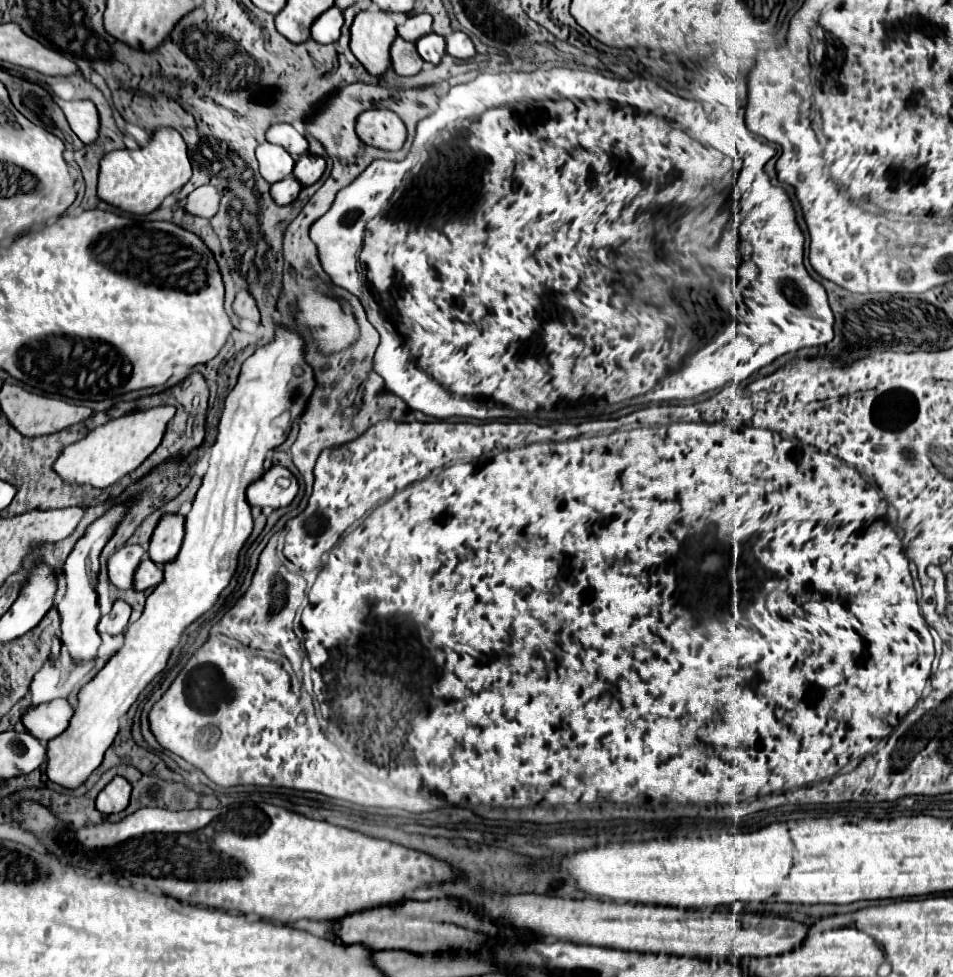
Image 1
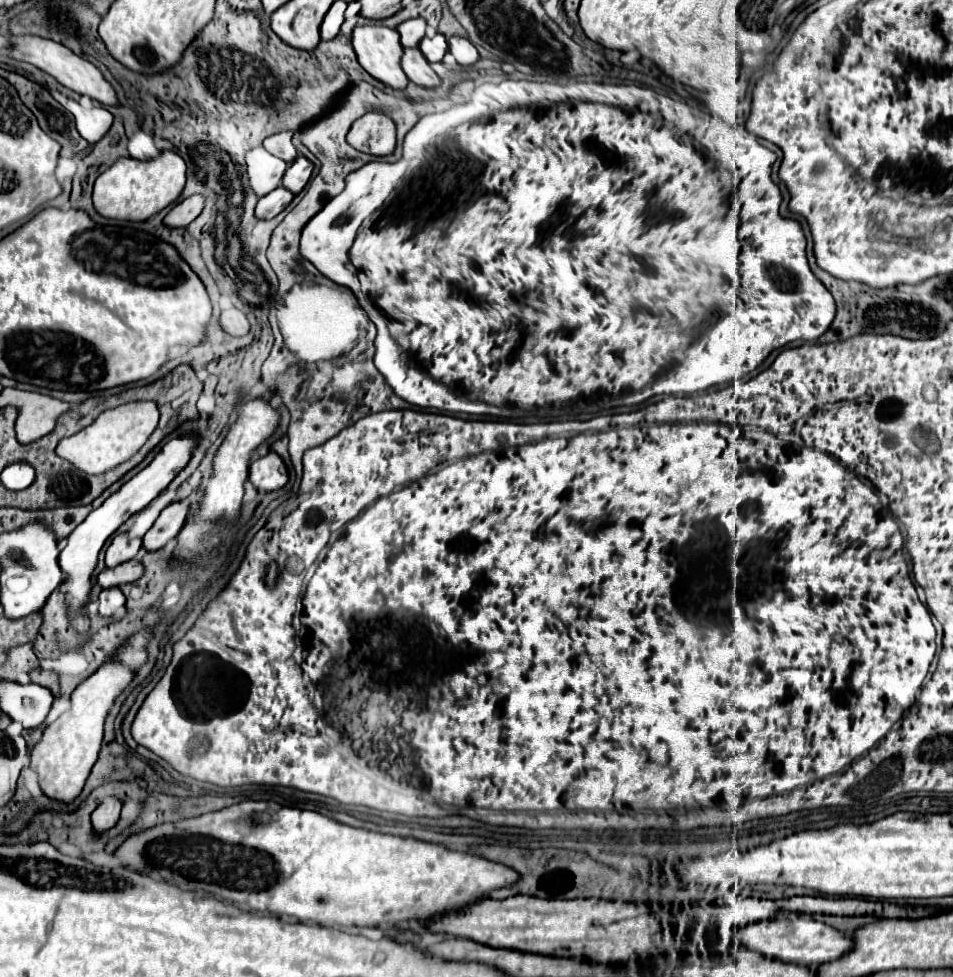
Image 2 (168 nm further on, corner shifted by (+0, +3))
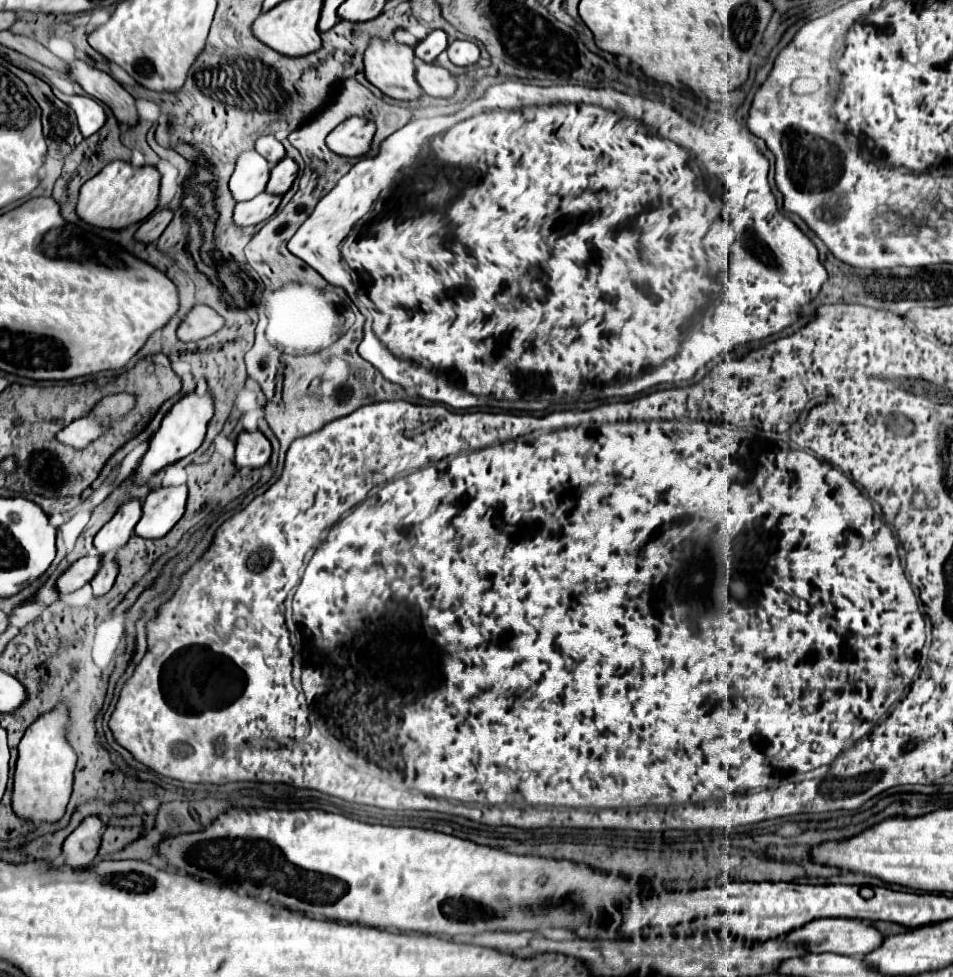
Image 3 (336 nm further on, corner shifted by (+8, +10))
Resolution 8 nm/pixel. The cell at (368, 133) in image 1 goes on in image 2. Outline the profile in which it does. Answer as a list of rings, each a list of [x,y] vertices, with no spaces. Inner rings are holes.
[[[369,112],[353,122],[347,142],[359,152],[387,156],[395,150],[395,122],[387,114]]]

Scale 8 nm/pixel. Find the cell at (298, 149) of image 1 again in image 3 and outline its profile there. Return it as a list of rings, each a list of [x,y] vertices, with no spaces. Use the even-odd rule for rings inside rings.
[[[265,135],[265,137],[259,137],[257,143],[255,143],[255,151],[259,155],[263,155],[265,159],[269,159],[269,165],[277,165],[283,157],[285,157],[285,149],[283,145],[273,137],[273,135]]]

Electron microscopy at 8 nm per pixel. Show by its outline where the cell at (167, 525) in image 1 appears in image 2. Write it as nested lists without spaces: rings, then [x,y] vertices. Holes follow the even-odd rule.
[[[173,502],[167,508],[163,508],[161,514],[159,514],[159,518],[155,520],[155,524],[145,534],[143,546],[149,552],[155,552],[155,550],[163,548],[169,540],[173,540],[179,534],[179,530],[185,524],[187,512],[189,512],[189,508],[183,502]]]

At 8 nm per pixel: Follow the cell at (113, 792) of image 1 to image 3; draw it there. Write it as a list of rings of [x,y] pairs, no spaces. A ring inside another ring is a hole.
[[[87,817],[63,843],[65,865],[73,869],[89,867],[99,849],[99,829],[103,821],[97,817]]]

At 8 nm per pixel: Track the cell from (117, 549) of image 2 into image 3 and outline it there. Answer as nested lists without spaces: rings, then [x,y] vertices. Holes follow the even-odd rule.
[[[131,497],[115,511],[115,515],[95,535],[95,547],[99,549],[99,553],[111,555],[117,549],[121,549],[133,535],[133,527],[137,525],[139,519],[141,519],[141,499]]]

